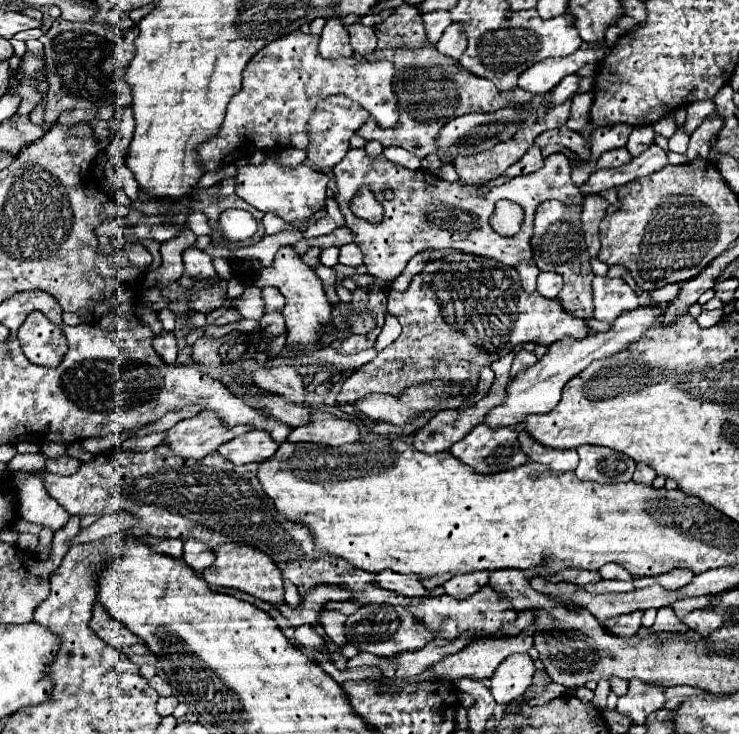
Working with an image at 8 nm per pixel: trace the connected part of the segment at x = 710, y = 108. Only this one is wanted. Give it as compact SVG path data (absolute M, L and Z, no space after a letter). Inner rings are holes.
M706 99L706 101L696 101L696 103L692 103L690 107L688 107L688 119L686 119L686 123L682 125L684 127L684 131L690 135L702 121L704 121L704 117L708 117L708 115L712 115L716 111L716 105L714 105L714 101L712 99Z

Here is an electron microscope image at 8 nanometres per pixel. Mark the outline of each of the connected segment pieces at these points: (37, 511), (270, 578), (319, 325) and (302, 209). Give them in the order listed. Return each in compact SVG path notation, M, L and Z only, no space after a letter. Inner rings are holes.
M16 471L16 479L20 497L18 511L22 519L48 527L52 531L58 531L68 523L70 513L64 507L60 507L54 499L50 499L50 495L44 491L40 473Z
M222 543L214 549L214 553L216 553L216 561L210 567L206 567L202 573L202 577L212 587L234 587L274 605L284 603L282 573L266 553L258 551L252 545L242 545L242 543Z
M284 245L278 249L274 263L270 267L262 267L258 279L254 281L256 287L276 287L284 297L286 297L286 307L282 311L284 319L286 319L286 329L288 329L288 339L286 345L294 345L290 351L300 353L306 349L316 347L320 335L324 331L332 331L328 329L330 325L330 317L332 317L332 307L326 299L324 293L324 285L318 279L318 275L314 273L312 267L308 267L302 257L294 251L294 247Z
M266 157L262 165L244 165L238 167L236 175L236 195L242 197L246 203L256 207L262 213L276 213L284 221L296 221L296 219L308 219L316 211L326 207L326 185L328 177L320 171L314 171L308 165L296 165L296 167L284 167L278 163L276 157Z

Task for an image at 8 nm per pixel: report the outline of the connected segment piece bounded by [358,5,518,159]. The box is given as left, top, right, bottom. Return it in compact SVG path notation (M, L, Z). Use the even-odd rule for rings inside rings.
M400 5L386 21L376 25L376 37L378 45L368 59L390 59L394 63L398 95L406 93L406 99L400 99L400 117L394 127L384 129L376 121L368 121L360 127L358 135L362 135L366 141L374 139L384 147L396 145L424 159L430 153L438 153L438 133L450 119L466 113L494 113L504 107L518 109L518 103L502 99L490 81L474 77L462 65L458 65L456 59L438 53L436 47L426 43L426 31L418 7Z

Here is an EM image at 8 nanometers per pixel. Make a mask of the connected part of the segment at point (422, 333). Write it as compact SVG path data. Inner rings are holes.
M450 255L440 261L426 263L424 271L418 273L404 293L388 293L388 313L394 315L400 325L400 337L380 351L376 359L354 371L342 385L336 405L346 415L360 419L374 435L410 435L423 427L436 412L459 409L461 398L452 398L437 405L428 413L422 413L408 425L399 427L390 423L376 423L356 411L356 401L370 395L394 395L400 397L408 385L420 385L434 379L450 383L462 383L466 395L478 383L482 367L494 363L518 343L536 343L550 347L552 343L574 337L584 339L594 331L580 317L568 313L558 299L542 297L538 291L526 293L520 285L518 271L506 267L494 259L476 255Z

